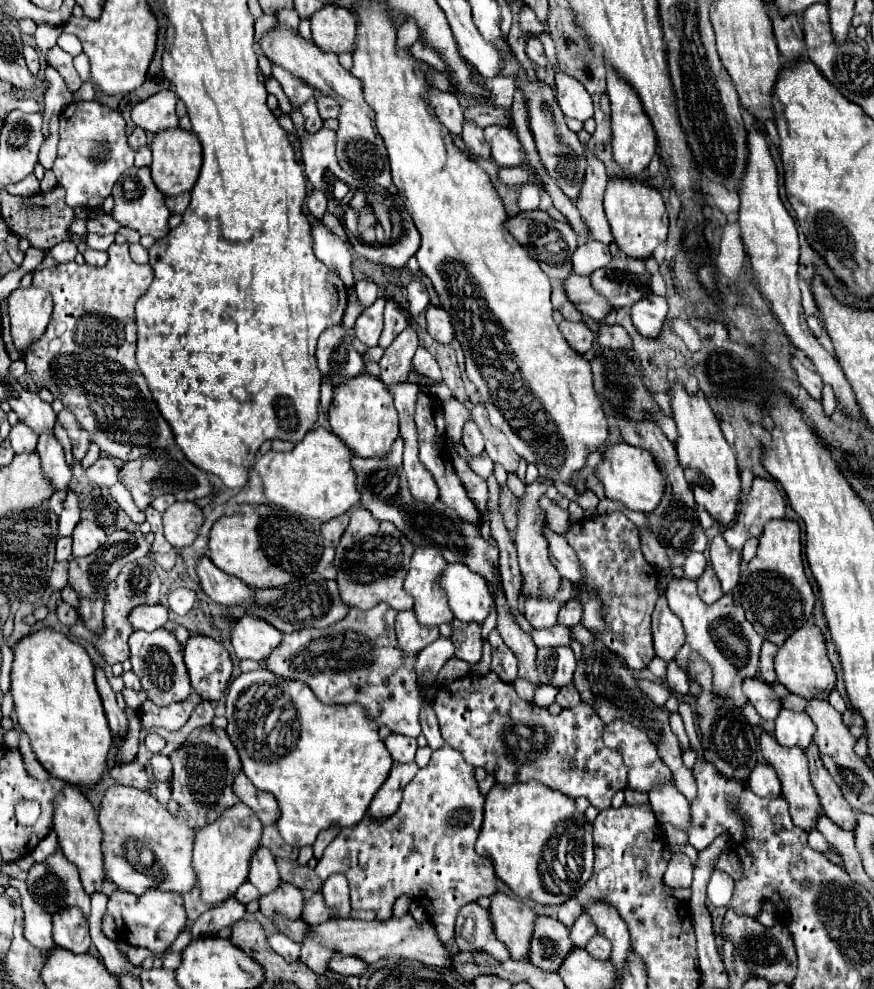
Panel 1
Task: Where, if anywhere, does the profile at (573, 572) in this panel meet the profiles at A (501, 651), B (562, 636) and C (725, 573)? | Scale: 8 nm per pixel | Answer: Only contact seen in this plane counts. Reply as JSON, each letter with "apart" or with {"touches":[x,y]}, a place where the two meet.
{"A":"apart","B":"apart","C":"apart"}

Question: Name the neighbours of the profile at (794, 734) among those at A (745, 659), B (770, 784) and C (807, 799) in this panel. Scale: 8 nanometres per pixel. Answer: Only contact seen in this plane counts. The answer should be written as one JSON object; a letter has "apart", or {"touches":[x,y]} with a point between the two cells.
{"A":"apart","B":"apart","C":{"touches":[787,746]}}

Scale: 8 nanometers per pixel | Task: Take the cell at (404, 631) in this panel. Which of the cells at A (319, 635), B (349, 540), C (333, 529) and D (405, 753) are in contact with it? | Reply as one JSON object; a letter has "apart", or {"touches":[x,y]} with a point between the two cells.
{"A":{"touches":[397,641]},"B":{"touches":[404,610]},"C":"apart","D":"apart"}

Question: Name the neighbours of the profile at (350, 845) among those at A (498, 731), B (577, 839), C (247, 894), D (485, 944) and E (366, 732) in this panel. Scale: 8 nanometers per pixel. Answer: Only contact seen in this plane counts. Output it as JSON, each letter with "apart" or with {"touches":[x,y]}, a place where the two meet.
{"A":{"touches":[461,752]},"B":{"touches":[477,837]},"C":"apart","D":{"touches":[456,916]},"E":{"touches":[355,823]}}

